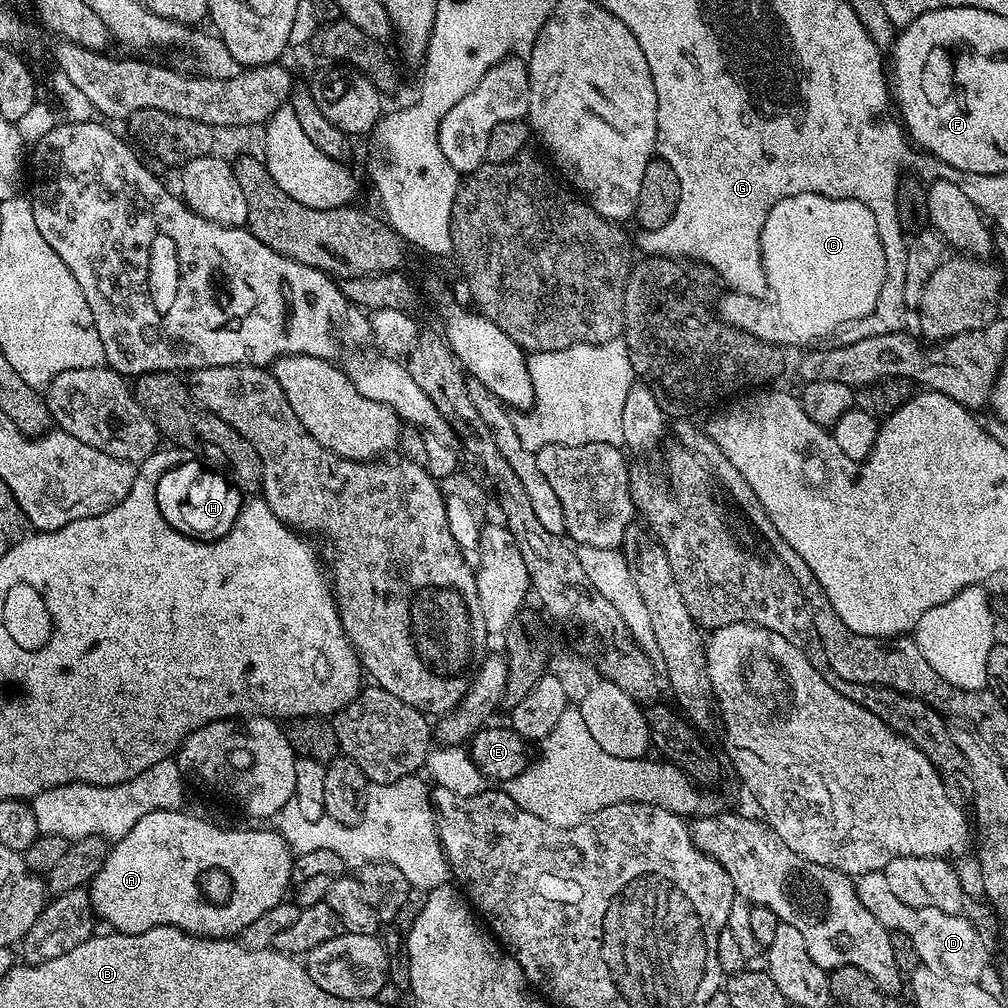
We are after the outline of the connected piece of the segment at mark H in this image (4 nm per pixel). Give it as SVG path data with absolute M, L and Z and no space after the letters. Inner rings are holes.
M186 460L173 469L167 467L155 486L155 500L159 512L172 529L205 542L220 540L237 521L244 494L223 473L196 460Z

